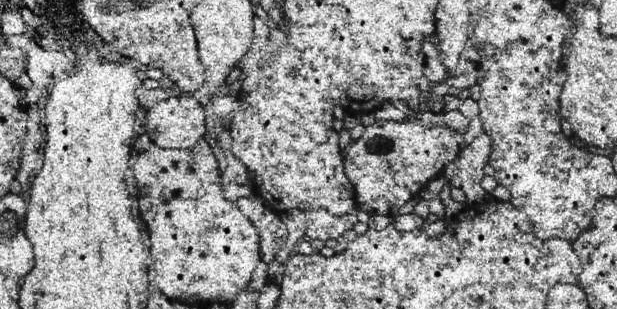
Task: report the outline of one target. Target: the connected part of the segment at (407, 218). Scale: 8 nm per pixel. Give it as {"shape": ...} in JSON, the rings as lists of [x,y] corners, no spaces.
{"shape":[[[400,215],[400,217],[394,217],[392,219],[392,227],[398,231],[398,233],[408,233],[414,229],[414,215]]]}

